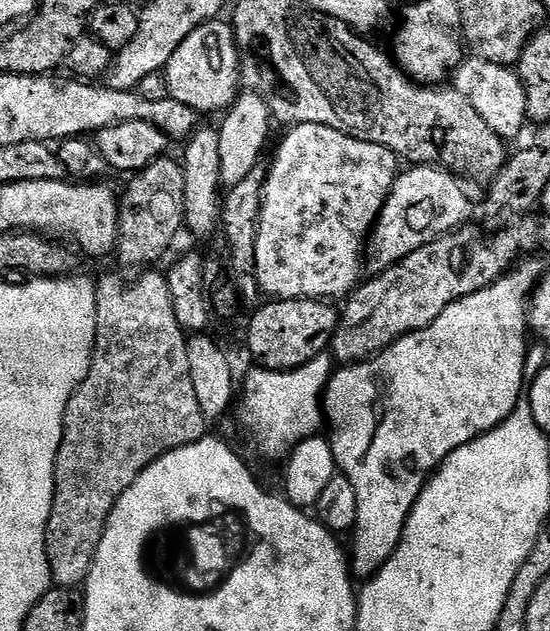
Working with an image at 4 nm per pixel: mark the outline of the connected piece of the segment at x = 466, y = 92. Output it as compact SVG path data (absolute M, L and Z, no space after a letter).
M474 56L468 57L453 71L453 89L461 92L469 104L473 104L477 116L481 116L481 120L485 120L485 124L489 124L489 128L493 128L499 138L515 138L525 127L527 101L519 75L512 67L498 66Z

